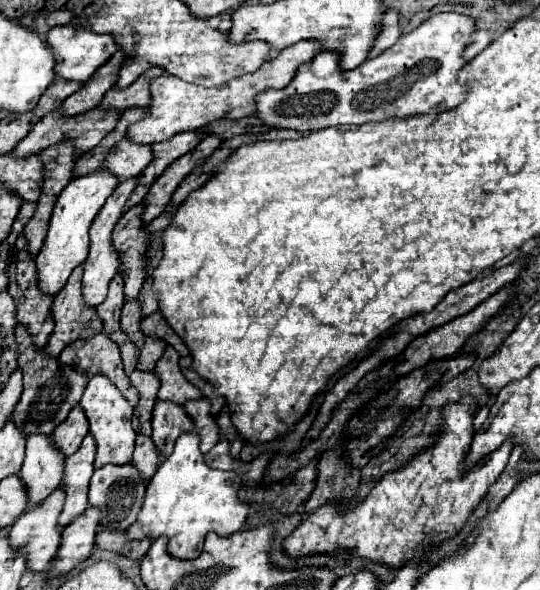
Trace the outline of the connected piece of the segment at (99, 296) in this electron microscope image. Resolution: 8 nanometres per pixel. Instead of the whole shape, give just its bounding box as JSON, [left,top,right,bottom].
[82,177,138,307]

